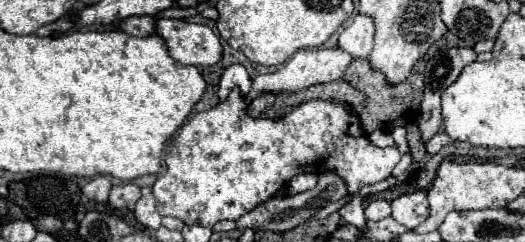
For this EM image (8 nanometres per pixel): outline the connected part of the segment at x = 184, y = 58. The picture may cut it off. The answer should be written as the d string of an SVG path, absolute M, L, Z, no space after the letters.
M156 20L160 36L170 48L170 56L184 66L212 66L222 58L220 38L210 26L184 20Z

